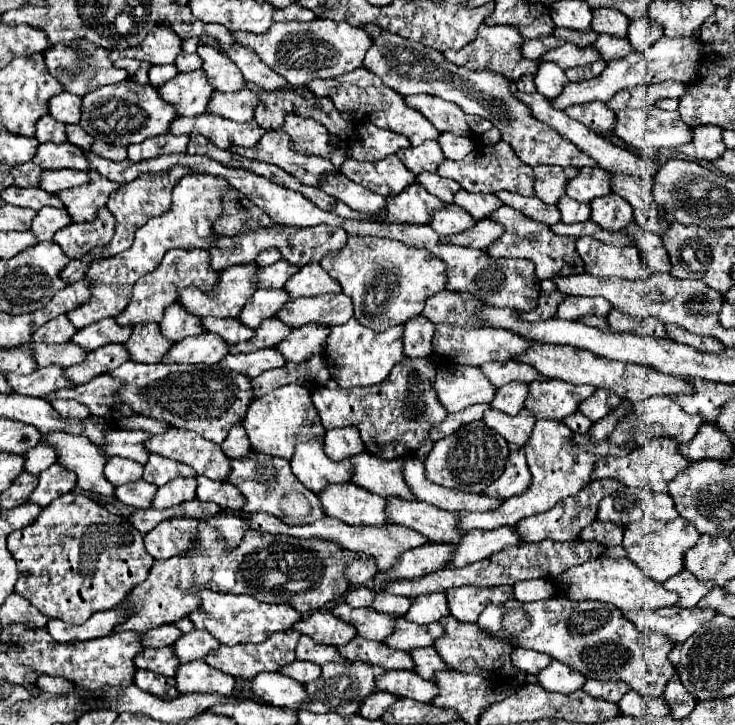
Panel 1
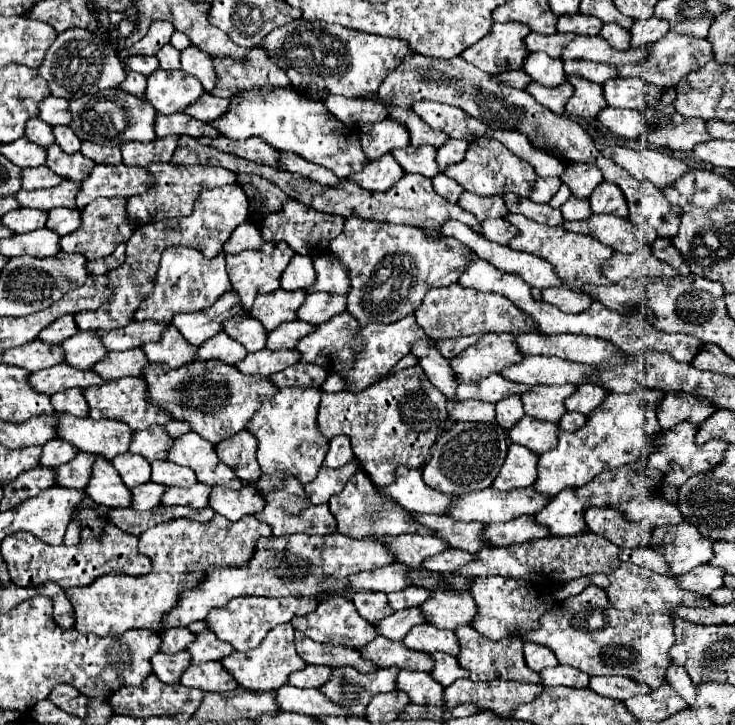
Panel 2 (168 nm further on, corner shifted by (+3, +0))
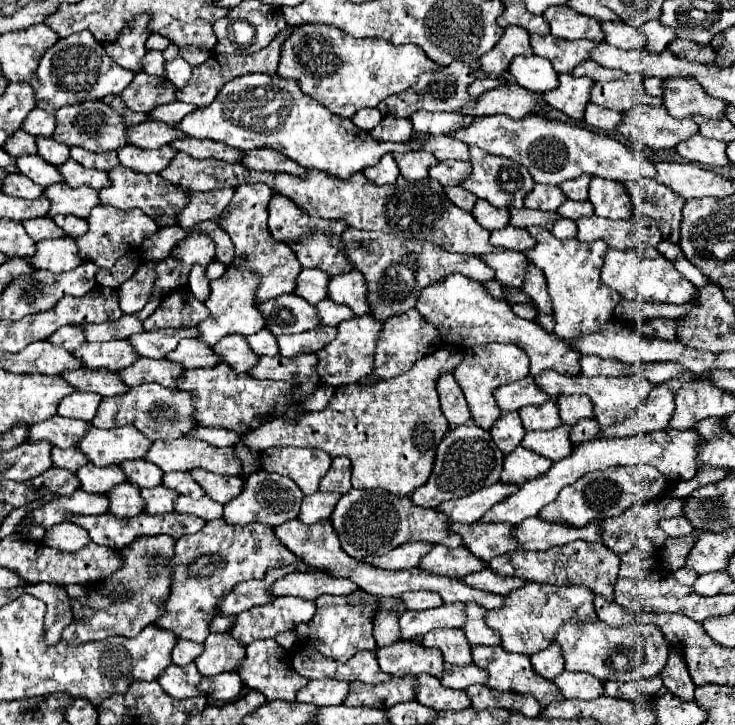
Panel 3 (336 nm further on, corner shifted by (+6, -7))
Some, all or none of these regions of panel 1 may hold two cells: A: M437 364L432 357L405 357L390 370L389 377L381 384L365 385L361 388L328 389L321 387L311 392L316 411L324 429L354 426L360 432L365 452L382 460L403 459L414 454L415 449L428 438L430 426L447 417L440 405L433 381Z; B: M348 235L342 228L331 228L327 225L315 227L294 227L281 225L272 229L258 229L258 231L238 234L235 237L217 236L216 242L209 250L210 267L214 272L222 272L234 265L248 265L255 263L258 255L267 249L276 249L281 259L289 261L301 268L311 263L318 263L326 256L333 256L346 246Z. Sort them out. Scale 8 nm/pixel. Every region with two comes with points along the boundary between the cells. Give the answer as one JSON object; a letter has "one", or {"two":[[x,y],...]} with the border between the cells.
{"A":"one","B":"one"}

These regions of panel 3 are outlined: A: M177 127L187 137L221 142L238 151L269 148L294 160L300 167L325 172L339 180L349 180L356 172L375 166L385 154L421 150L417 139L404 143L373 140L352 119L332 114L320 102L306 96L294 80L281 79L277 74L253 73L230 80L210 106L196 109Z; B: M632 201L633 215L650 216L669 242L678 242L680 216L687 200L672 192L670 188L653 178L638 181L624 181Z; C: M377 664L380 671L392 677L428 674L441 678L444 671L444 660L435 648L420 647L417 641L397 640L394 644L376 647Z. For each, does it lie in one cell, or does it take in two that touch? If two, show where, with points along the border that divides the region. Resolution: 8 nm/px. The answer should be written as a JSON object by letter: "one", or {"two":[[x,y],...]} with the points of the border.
{"A":"one","B":"one","C":"one"}

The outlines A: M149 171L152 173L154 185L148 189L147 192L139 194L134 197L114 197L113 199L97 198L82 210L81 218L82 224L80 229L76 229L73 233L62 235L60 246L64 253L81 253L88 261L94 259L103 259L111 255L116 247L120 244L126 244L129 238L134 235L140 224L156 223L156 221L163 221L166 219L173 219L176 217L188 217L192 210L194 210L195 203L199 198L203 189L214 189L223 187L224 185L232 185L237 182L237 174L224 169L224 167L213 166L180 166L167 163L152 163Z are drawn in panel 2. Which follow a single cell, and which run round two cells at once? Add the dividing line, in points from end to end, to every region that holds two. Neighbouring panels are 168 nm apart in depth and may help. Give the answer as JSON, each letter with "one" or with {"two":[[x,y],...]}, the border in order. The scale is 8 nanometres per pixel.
{"A":{"two":[[128,198],[126,204],[127,215],[139,224]]}}

